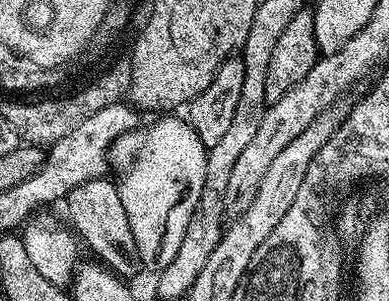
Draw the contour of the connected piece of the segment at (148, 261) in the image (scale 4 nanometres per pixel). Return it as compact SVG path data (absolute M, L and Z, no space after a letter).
M159 116L152 126L144 125L137 130L130 130L121 135L111 146L109 162L119 170L127 169L123 179L117 185L121 204L125 208L125 216L129 216L129 228L133 228L133 240L137 240L139 261L152 272L158 272L169 264L173 264L173 256L177 256L177 248L181 248L181 240L185 240L185 228L189 228L189 220L201 200L201 192L205 184L205 164L208 147L201 144L197 132L190 122L179 116Z

